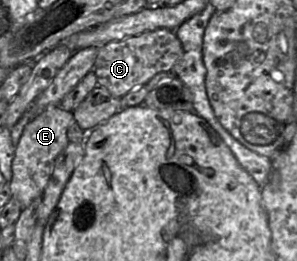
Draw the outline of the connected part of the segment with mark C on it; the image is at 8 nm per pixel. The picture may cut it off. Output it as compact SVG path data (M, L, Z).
M161 28L111 41L99 47L92 71L96 76L97 85L121 98L132 89L145 85L157 73L172 70L181 55L181 43L174 30Z

